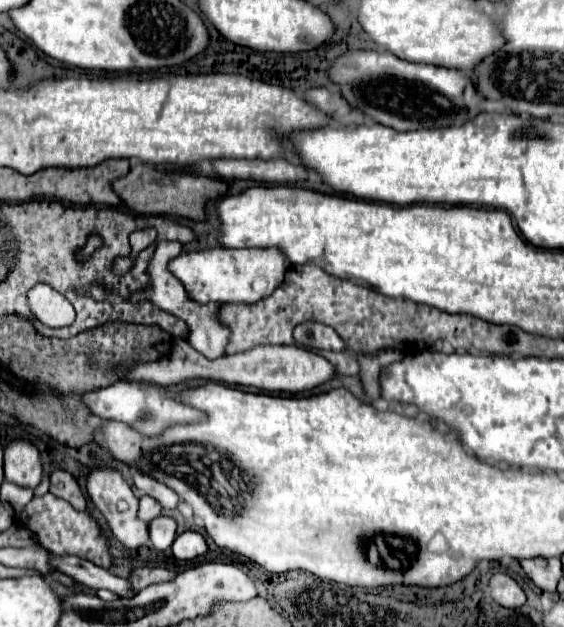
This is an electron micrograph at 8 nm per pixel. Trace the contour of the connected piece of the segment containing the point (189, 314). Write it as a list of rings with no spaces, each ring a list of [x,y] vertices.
[[[160,241],[158,247],[156,247],[156,253],[150,261],[150,267],[148,267],[148,275],[150,275],[150,287],[132,295],[132,301],[142,301],[142,299],[148,299],[148,301],[154,301],[160,309],[180,317],[182,321],[188,323],[188,329],[190,329],[190,335],[188,335],[188,343],[198,351],[202,353],[206,359],[218,359],[224,355],[226,351],[226,345],[230,341],[230,329],[226,325],[222,325],[218,321],[218,313],[220,313],[220,303],[194,303],[194,299],[186,293],[184,285],[168,271],[168,263],[178,257],[182,251],[182,243],[178,241]]]

